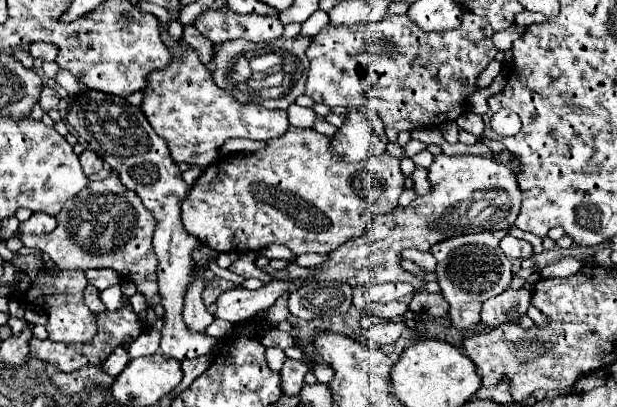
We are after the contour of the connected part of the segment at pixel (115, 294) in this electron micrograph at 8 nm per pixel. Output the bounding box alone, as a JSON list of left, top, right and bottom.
[101,285,123,311]

